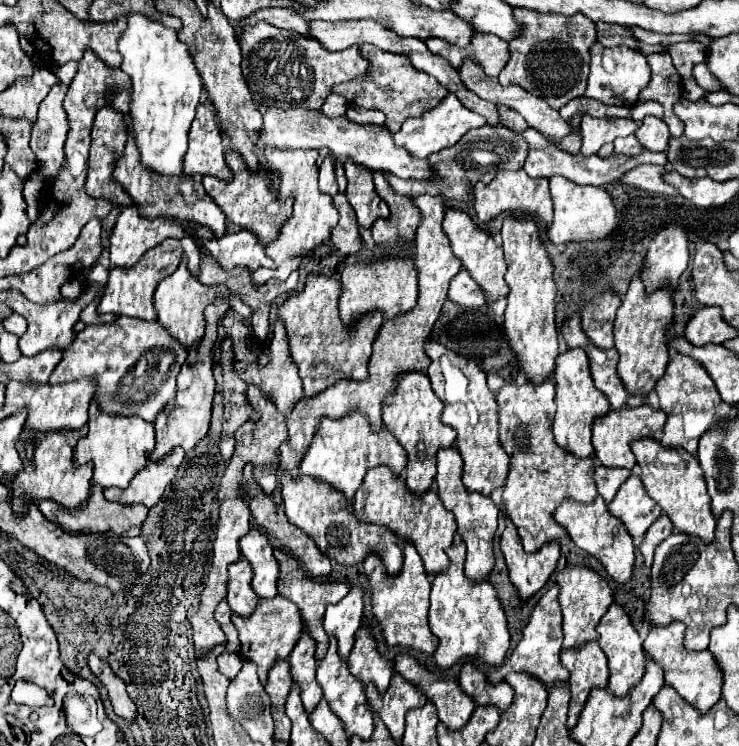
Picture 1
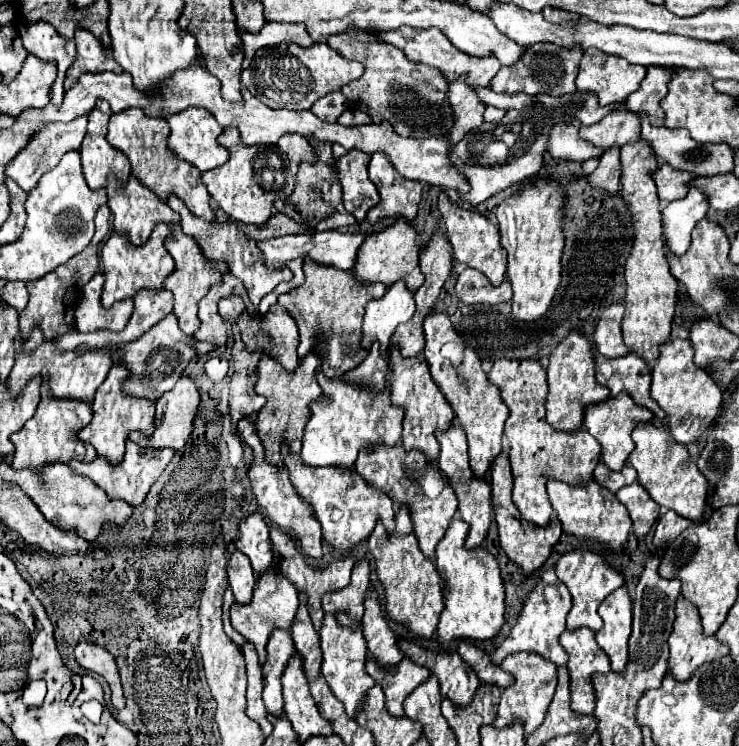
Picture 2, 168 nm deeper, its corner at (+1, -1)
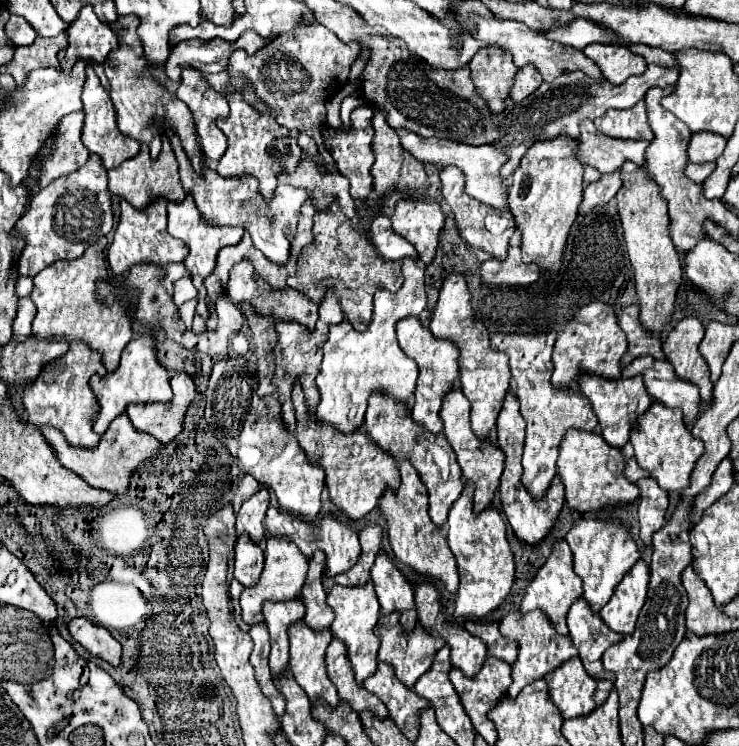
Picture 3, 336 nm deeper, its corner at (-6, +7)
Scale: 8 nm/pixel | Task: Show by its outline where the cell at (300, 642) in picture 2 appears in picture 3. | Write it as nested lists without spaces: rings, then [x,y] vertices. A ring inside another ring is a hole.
[[[316,550],[310,558],[310,570],[306,576],[306,582],[302,586],[302,602],[306,604],[306,616],[304,622],[314,630],[324,630],[334,622],[334,612],[326,604],[326,590],[322,586],[322,574],[324,574],[324,560],[326,554],[322,550]]]

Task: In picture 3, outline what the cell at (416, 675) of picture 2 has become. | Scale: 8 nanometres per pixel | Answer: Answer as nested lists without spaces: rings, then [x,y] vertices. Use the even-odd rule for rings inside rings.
[[[398,612],[380,616],[380,620],[376,624],[376,636],[382,640],[380,650],[378,650],[378,660],[390,662],[396,668],[398,680],[402,680],[408,688],[414,688],[416,680],[430,668],[434,654],[444,646],[442,638],[432,638],[432,634],[426,634],[426,630],[422,630],[422,626],[418,626],[418,624],[414,626],[412,632],[406,632],[400,624]]]

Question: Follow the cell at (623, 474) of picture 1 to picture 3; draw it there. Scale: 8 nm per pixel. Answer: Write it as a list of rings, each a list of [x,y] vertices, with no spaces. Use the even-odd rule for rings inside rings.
[[[628,458],[628,460],[626,460],[626,476],[628,476],[628,480],[638,482],[640,478],[644,478],[644,476],[648,476],[648,474],[646,474],[646,470],[642,470],[642,468],[638,466],[636,458]]]

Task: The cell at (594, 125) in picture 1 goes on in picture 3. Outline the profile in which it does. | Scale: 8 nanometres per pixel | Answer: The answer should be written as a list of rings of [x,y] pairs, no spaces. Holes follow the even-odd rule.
[[[638,102],[628,110],[608,110],[598,120],[598,130],[610,138],[622,138],[622,140],[642,138],[650,142],[654,136],[648,124],[644,102]]]

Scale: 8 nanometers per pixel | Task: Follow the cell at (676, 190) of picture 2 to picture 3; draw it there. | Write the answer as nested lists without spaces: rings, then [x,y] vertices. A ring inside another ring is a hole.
[[[688,162],[688,166],[686,166],[686,176],[694,182],[704,182],[712,172],[714,172],[714,162],[706,162],[706,164]]]

